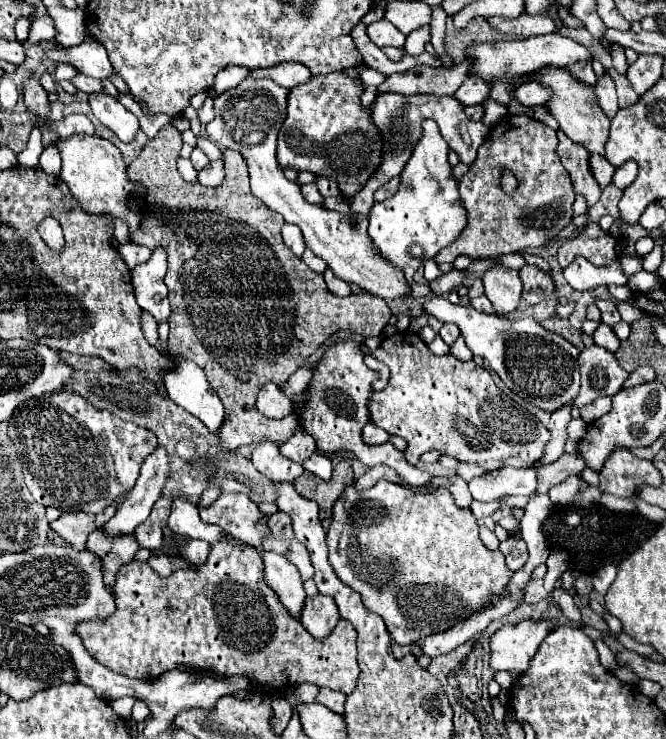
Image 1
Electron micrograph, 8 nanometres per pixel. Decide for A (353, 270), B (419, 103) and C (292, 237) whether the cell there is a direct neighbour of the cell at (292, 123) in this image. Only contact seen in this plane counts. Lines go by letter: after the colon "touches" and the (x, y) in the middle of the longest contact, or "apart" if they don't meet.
A: touches (279, 131)
B: touches (381, 157)
C: apart

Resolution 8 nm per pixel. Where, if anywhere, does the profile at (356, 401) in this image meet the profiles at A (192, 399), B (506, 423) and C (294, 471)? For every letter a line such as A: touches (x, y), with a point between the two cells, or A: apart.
A: apart
B: touches (366, 405)
C: apart

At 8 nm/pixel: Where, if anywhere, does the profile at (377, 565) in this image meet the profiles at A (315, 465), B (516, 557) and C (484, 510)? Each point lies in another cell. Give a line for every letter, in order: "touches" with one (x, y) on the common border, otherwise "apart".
A: apart
B: touches (505, 561)
C: touches (472, 514)

